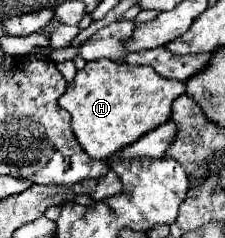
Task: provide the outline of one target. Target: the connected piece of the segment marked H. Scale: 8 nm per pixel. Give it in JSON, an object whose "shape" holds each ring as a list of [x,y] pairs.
{"shape":[[[99,59],[89,61],[81,71],[77,71],[75,79],[67,85],[67,91],[59,97],[59,107],[71,113],[71,129],[79,141],[79,145],[85,149],[87,155],[93,159],[109,159],[113,153],[121,151],[121,147],[127,147],[141,139],[145,133],[153,131],[161,123],[165,123],[171,115],[171,103],[185,93],[185,85],[161,77],[153,67],[141,67],[141,65],[115,65],[111,59]]]}

